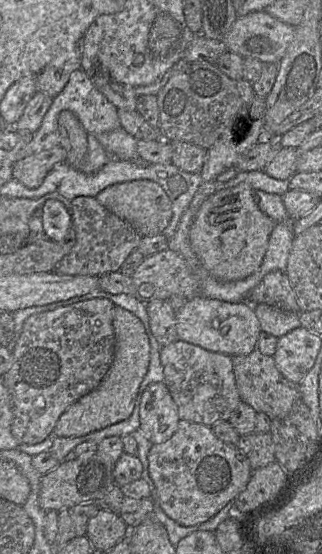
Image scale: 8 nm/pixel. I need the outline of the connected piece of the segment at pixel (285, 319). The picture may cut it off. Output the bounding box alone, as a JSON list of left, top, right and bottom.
[253,304,301,338]

